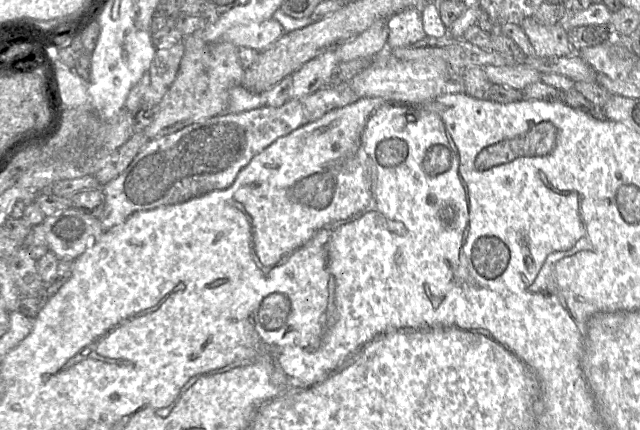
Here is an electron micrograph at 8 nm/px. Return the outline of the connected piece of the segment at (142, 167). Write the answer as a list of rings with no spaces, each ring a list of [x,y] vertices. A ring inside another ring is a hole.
[[[349,81],[335,82],[308,96],[290,99],[280,107],[264,106],[241,113],[224,112],[172,134],[151,139],[120,175],[100,186],[105,195],[105,205],[99,220],[104,230],[109,230],[138,212],[225,189],[255,155],[278,138],[359,99]]]

